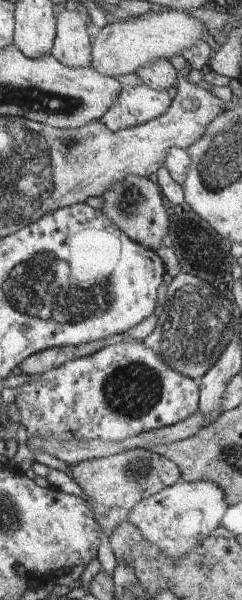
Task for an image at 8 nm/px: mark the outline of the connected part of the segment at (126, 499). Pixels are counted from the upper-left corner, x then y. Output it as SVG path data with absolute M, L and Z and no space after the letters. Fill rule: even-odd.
M133 449L110 457L86 460L69 466L69 474L86 494L95 511L96 521L109 538L113 536L113 532L117 532L121 528L124 522L129 521L129 516L131 516L131 511L135 508L135 504L139 504L143 498L151 498L151 496L164 488L173 486L179 480L182 480L181 470L179 470L179 466L175 461L147 449Z

